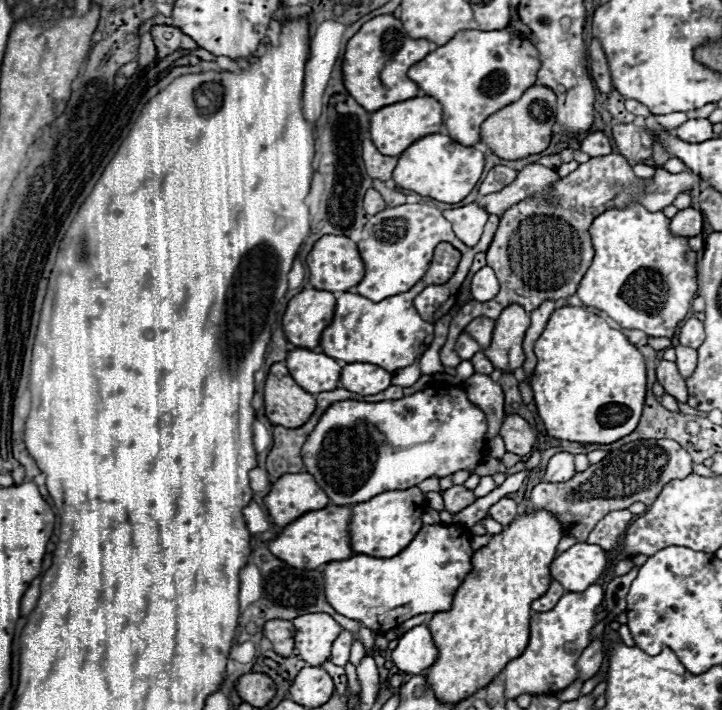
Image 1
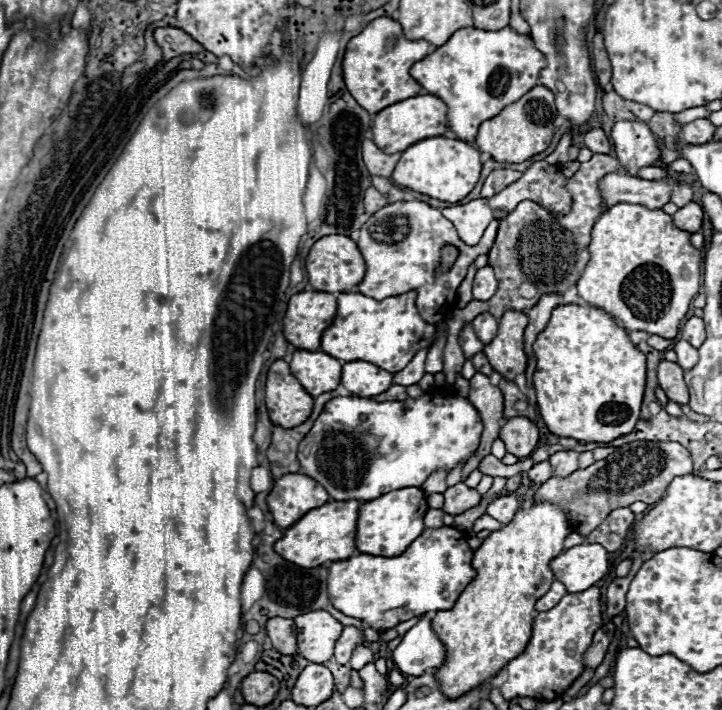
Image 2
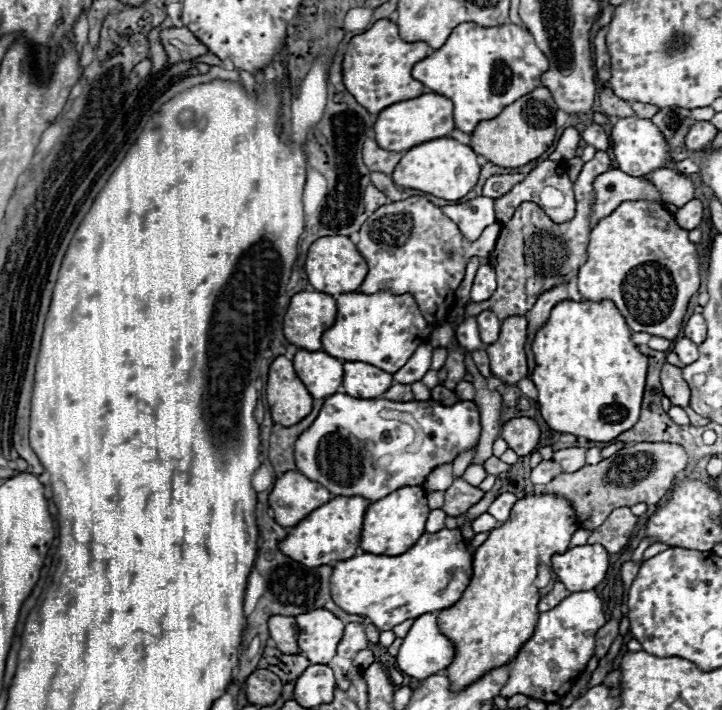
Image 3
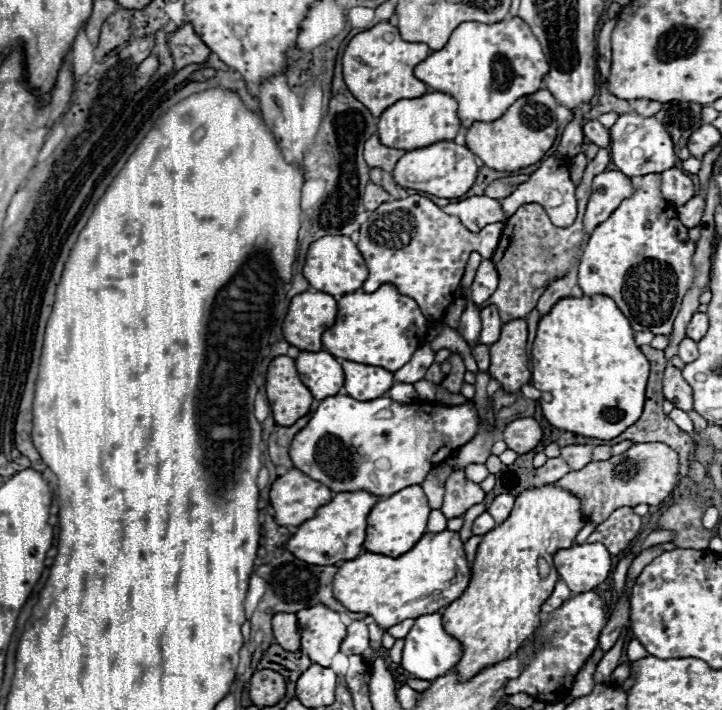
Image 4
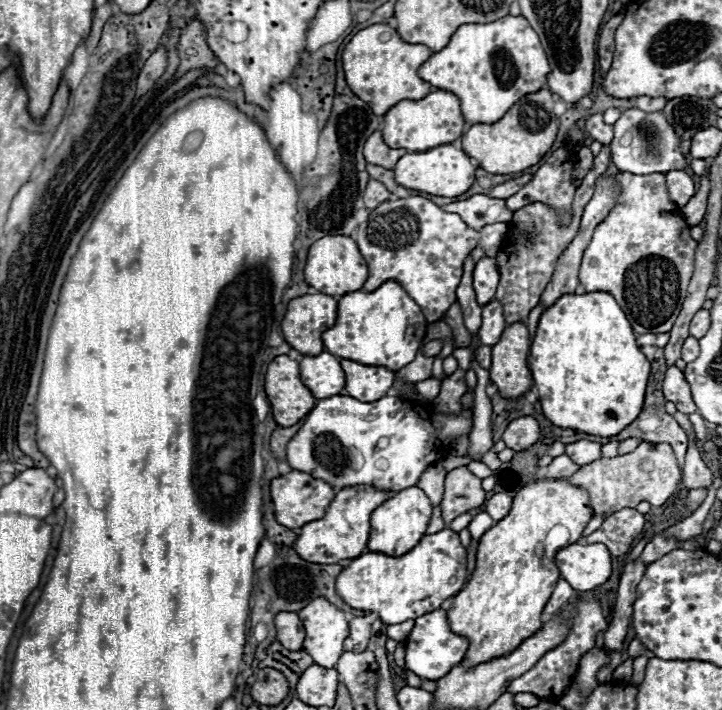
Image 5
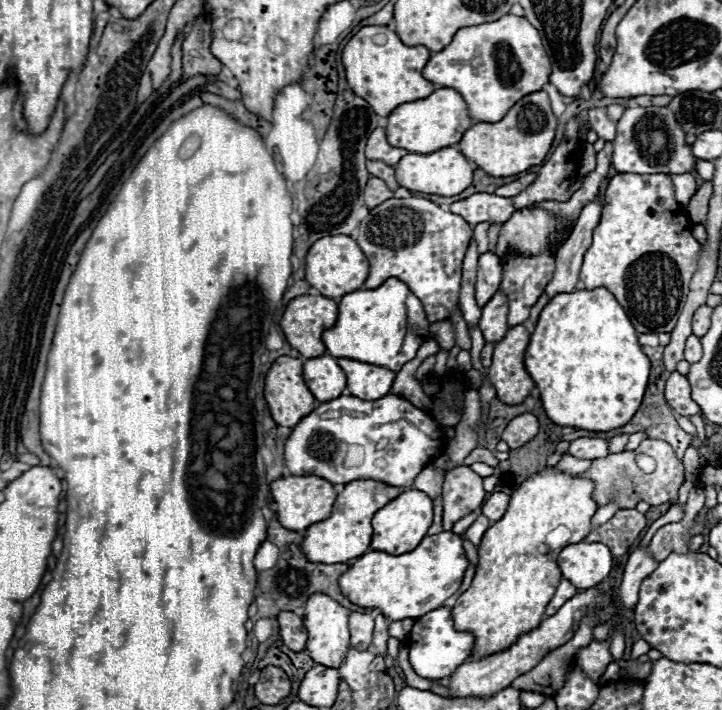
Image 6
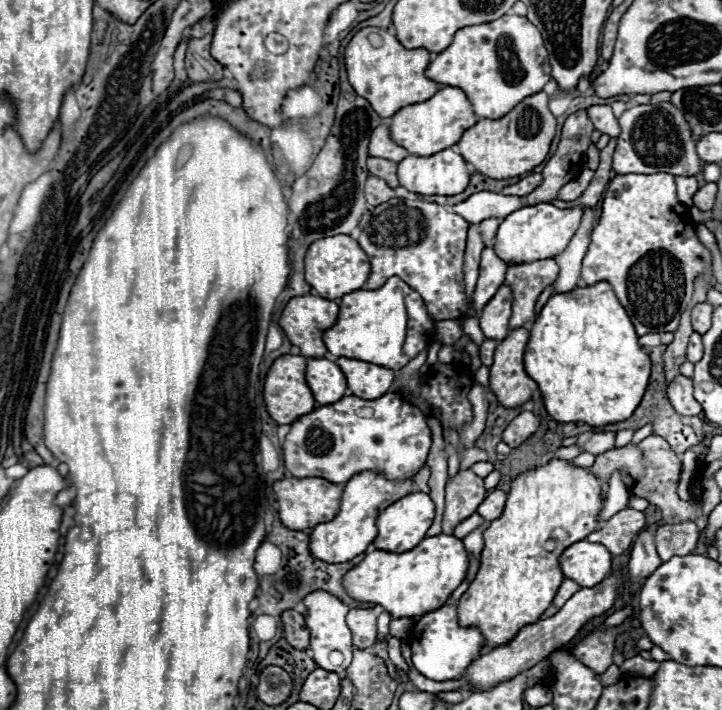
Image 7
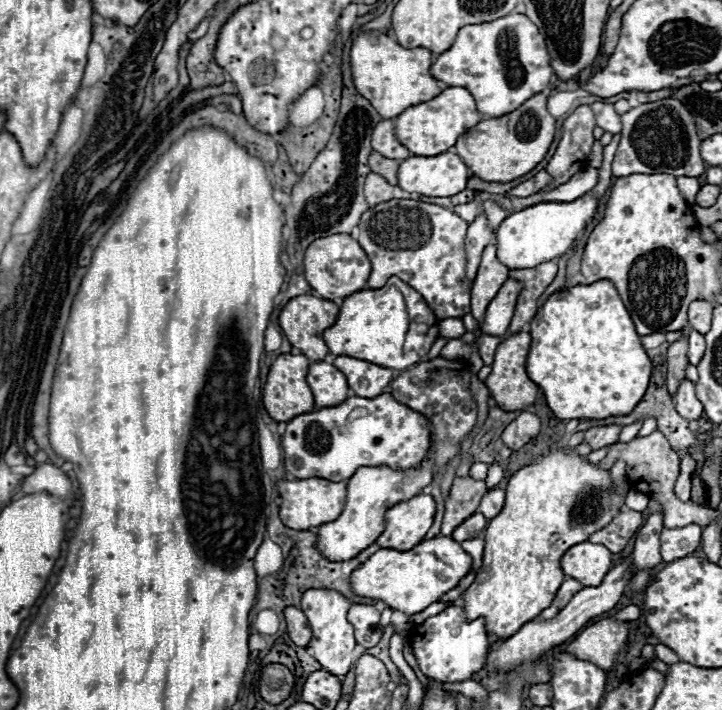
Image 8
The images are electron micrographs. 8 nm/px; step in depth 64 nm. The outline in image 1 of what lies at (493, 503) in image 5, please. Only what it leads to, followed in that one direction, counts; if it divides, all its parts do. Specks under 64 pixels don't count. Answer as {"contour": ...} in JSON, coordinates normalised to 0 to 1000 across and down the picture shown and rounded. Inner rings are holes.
{"contour":[[[706,701],[690,704],[690,707],[679,715],[679,730],[684,730],[687,735],[693,735],[695,741],[706,741],[706,738],[717,730],[715,707],[706,704]]]}

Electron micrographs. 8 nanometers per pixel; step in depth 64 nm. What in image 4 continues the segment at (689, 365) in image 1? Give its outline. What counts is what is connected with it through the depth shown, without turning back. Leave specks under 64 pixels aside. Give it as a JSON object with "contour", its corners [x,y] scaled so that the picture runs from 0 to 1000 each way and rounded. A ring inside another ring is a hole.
{"contour":[[[947,476],[942,482],[942,487],[939,487],[939,501],[945,504],[947,513],[961,510],[961,504],[967,504],[967,487],[964,487],[964,482],[956,479],[956,476]]]}

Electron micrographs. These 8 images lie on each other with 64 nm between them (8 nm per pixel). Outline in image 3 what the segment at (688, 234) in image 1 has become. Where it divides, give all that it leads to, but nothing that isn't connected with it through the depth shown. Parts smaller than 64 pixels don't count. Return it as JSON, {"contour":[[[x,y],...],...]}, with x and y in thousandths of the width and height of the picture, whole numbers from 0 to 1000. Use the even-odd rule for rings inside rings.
{"contour":[[[961,279],[953,287],[947,287],[945,293],[939,293],[939,299],[934,301],[939,318],[945,318],[947,324],[961,324],[970,318],[972,307],[975,307],[975,287],[972,282]]]}

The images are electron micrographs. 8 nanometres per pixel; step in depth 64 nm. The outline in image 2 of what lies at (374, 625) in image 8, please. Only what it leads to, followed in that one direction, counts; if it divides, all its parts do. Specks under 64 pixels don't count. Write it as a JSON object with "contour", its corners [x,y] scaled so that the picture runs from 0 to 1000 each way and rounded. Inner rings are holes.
{"contour":[[[479,882],[474,896],[468,899],[465,910],[463,910],[463,930],[468,935],[482,935],[485,924],[488,924],[488,915],[493,913],[493,907],[501,907],[504,899],[501,899],[501,887],[490,885],[490,882]]]}

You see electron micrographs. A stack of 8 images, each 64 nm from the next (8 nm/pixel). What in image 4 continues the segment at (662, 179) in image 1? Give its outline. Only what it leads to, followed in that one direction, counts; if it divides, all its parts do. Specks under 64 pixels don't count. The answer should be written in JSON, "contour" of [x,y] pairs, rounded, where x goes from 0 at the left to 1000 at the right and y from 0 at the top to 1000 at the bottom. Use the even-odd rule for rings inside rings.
{"contour":[[[856,239],[834,242],[823,251],[823,270],[817,276],[812,304],[809,304],[809,324],[817,330],[823,318],[837,313],[864,279],[878,276],[878,262],[870,248]]]}

